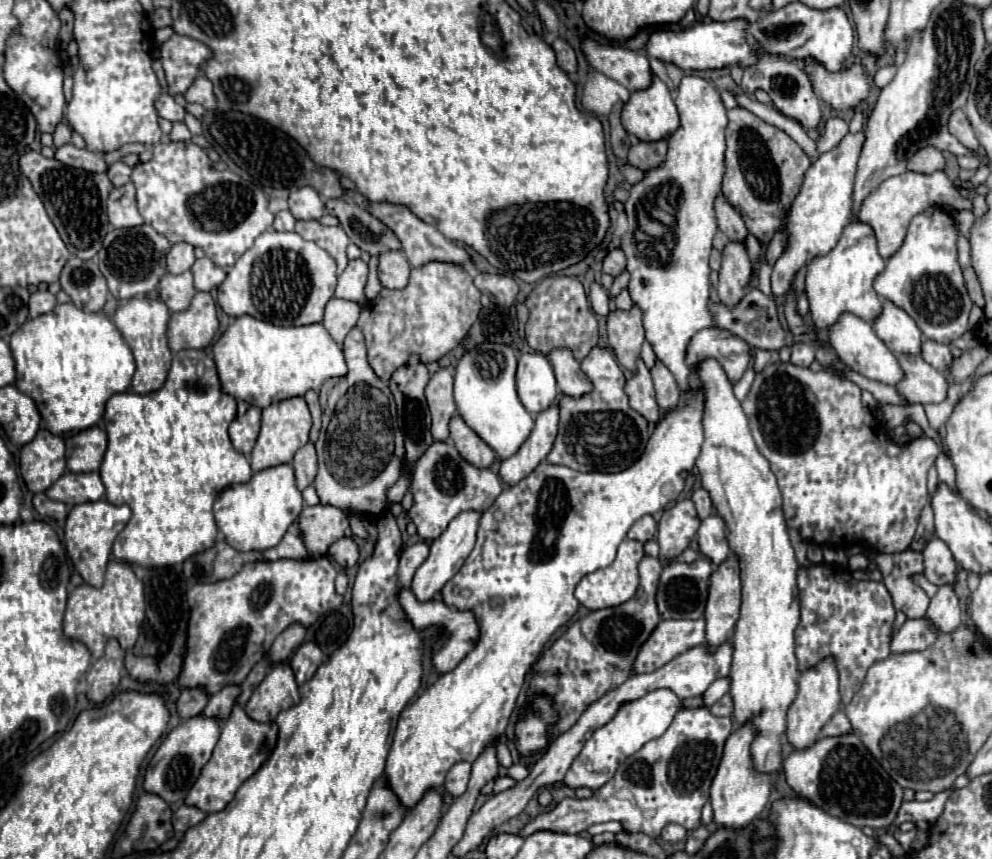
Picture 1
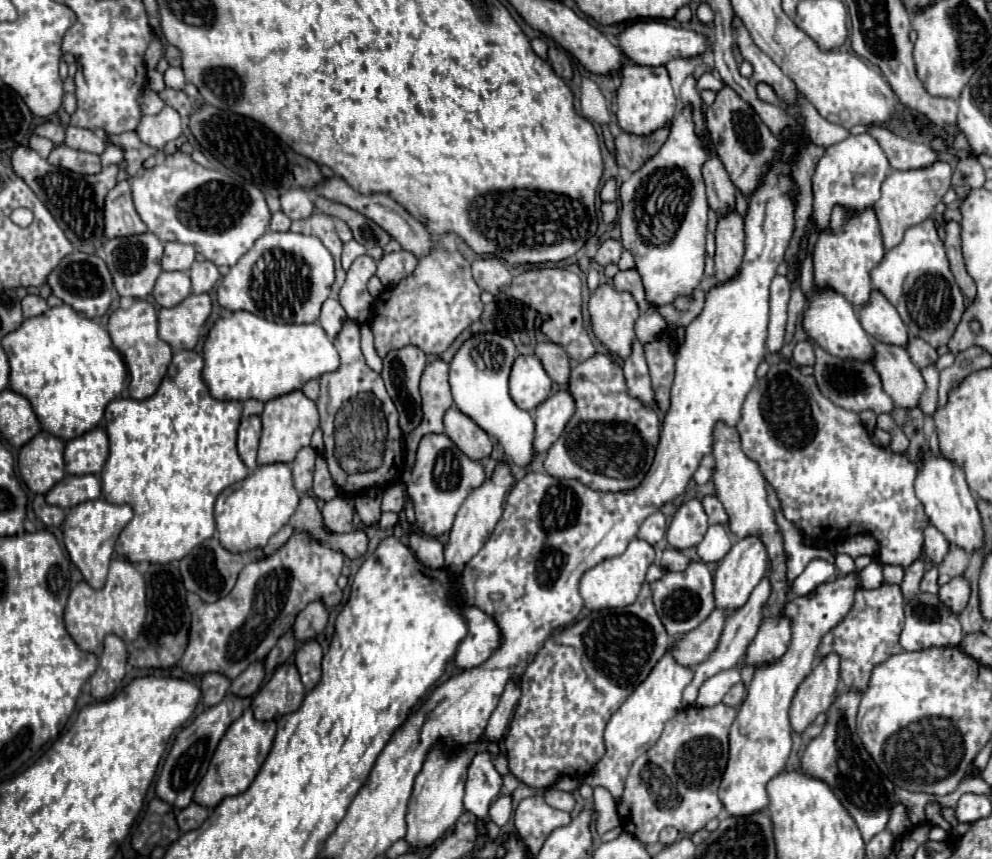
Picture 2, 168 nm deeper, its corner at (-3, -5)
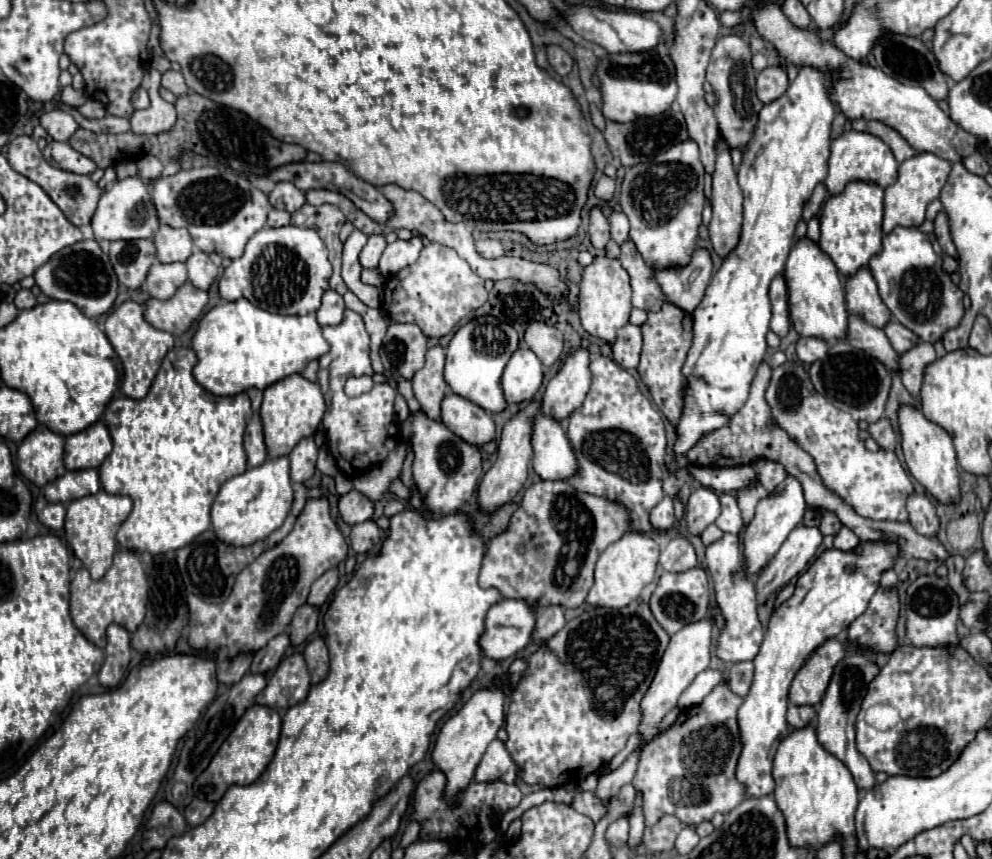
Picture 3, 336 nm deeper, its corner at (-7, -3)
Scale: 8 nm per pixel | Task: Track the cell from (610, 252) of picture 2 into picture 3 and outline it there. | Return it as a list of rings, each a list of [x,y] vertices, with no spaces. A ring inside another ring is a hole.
[[[593,207],[589,213],[589,237],[597,249],[605,249],[605,245],[611,237],[609,223],[607,223],[607,217],[603,215],[601,207]]]

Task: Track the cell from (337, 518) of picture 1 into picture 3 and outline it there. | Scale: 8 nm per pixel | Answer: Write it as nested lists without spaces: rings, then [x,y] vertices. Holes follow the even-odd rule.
[[[353,489],[339,499],[339,513],[341,513],[341,519],[349,525],[363,523],[373,515],[373,501]]]

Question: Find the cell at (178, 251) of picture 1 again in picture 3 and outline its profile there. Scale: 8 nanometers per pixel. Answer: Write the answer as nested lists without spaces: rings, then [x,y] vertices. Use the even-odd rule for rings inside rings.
[[[161,225],[153,237],[153,243],[157,247],[157,259],[161,263],[185,261],[193,253],[193,241],[185,227]]]

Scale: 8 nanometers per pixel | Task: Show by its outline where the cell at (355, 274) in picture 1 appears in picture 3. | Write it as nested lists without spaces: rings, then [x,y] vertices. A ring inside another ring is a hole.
[[[369,235],[365,247],[361,249],[359,253],[359,263],[363,269],[377,269],[377,263],[379,263],[379,257],[385,249],[387,241],[385,241],[385,235]]]

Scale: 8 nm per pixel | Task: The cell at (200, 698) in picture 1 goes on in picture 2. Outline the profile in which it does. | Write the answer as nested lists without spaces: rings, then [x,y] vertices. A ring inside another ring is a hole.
[[[219,673],[203,675],[203,679],[201,679],[201,703],[205,707],[217,705],[225,697],[229,685],[231,685],[231,681],[225,675],[219,675]]]

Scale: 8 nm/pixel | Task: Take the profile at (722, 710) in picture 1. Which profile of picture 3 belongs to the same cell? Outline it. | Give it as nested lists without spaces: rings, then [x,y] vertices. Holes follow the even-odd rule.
[[[743,661],[743,663],[735,663],[729,671],[729,687],[733,693],[745,697],[749,687],[751,687],[751,681],[753,681],[753,663],[751,661]]]

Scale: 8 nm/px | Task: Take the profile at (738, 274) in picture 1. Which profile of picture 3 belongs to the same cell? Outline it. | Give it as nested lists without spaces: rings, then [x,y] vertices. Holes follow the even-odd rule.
[[[719,137],[715,143],[715,155],[717,155],[717,163],[715,163],[715,173],[713,173],[713,193],[711,193],[713,217],[707,229],[709,229],[713,249],[719,253],[719,257],[725,257],[739,243],[741,221],[743,221],[743,195],[737,185],[737,171],[731,163],[731,147],[725,143],[723,137]]]

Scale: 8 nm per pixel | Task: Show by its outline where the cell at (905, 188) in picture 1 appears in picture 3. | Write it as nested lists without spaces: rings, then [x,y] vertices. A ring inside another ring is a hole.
[[[917,153],[911,159],[905,159],[899,165],[899,177],[893,185],[885,189],[885,217],[883,217],[883,233],[893,231],[897,225],[903,227],[919,227],[925,221],[927,205],[939,197],[947,177],[951,171],[951,163],[933,155],[933,153]]]

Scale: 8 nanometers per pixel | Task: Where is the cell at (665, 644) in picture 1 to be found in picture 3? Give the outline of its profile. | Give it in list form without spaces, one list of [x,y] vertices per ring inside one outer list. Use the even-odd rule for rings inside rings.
[[[725,533],[721,539],[717,539],[717,543],[711,543],[707,547],[707,567],[711,573],[713,587],[715,587],[717,605],[721,607],[723,617],[725,617],[725,629],[719,635],[717,655],[723,661],[731,661],[731,663],[751,661],[759,653],[759,647],[765,637],[765,627],[761,625],[761,621],[757,617],[755,583],[745,573],[741,549],[739,549],[739,537]]]

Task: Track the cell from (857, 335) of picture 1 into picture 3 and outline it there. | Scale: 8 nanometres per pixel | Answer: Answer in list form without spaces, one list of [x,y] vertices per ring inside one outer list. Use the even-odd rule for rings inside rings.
[[[803,237],[795,241],[783,271],[787,291],[789,291],[789,317],[793,321],[795,331],[801,337],[819,337],[819,339],[843,339],[847,333],[847,307],[841,275],[831,261],[831,257],[821,251],[821,247]]]

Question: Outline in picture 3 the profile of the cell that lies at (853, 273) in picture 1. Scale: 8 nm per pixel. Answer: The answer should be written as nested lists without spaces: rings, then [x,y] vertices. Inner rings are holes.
[[[849,181],[841,193],[831,195],[823,203],[823,209],[821,209],[821,239],[819,239],[819,247],[833,259],[833,263],[839,269],[839,273],[845,275],[845,277],[849,277],[857,269],[861,269],[863,265],[867,265],[873,255],[881,253],[881,247],[883,247],[881,245],[881,239],[883,239],[881,221],[883,221],[883,189],[877,183],[869,183],[869,181]]]

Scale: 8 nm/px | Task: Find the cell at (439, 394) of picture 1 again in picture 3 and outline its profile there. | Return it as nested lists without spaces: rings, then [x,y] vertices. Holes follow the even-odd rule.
[[[433,345],[425,355],[425,367],[413,375],[413,393],[421,405],[421,409],[431,417],[439,419],[441,413],[441,399],[449,391],[443,379],[443,365],[445,365],[445,349],[441,345]]]

